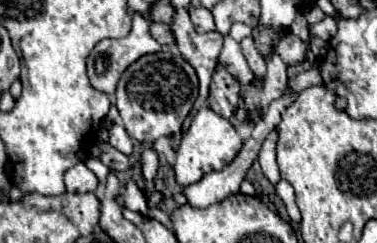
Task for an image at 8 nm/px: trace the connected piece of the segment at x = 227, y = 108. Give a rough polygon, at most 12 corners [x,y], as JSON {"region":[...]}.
{"region":[[217,66],[207,100],[227,120],[239,104],[239,82]]}

